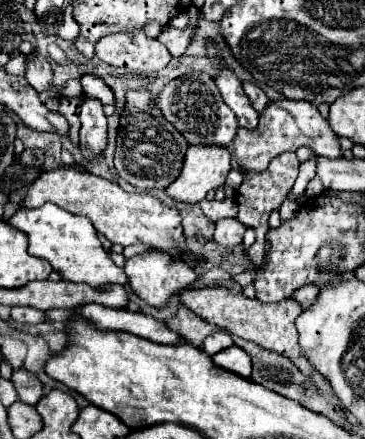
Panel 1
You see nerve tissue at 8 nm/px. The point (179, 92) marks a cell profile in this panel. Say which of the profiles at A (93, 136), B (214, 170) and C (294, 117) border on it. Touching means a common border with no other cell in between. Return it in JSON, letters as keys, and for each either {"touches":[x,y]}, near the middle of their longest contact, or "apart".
{"A":"apart","B":{"touches":[209,144]},"C":{"touches":[234,136]}}

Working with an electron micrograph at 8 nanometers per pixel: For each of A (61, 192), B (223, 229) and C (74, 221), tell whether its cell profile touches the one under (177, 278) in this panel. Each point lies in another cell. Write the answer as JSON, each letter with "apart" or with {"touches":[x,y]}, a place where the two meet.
{"A":{"touches":[167,253]},"B":"apart","C":{"touches":[125,275]}}

